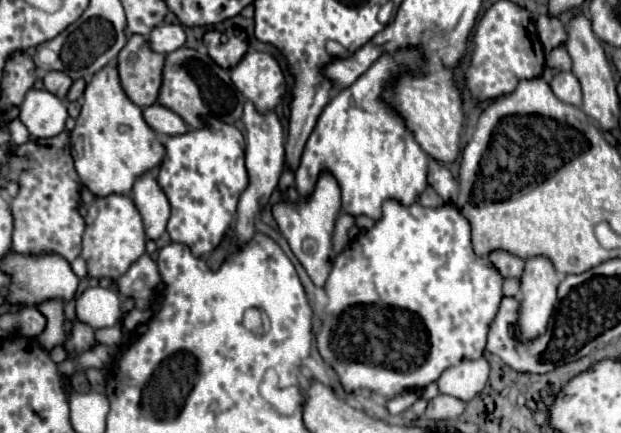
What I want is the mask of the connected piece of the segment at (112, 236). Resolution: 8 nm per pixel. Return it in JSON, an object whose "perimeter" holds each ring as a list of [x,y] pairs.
{"perimeter":[[[111,194],[107,198],[95,198],[85,216],[85,234],[83,234],[83,252],[81,258],[87,262],[89,276],[101,278],[119,278],[125,270],[145,254],[145,230],[141,214],[137,212],[131,196]]]}

